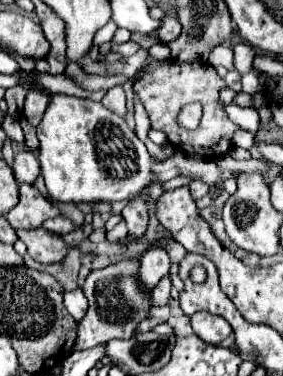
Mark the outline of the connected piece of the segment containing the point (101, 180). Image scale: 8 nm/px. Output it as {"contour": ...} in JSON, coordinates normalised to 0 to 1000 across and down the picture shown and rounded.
{"contour":[[[187,253],[180,274],[131,338],[131,370],[138,370],[138,434],[145,434],[145,465],[159,471],[159,492],[173,519],[194,535],[223,540],[336,540],[336,535],[442,535],[477,519],[491,519],[512,497],[534,487],[576,487],[611,471],[675,471],[724,481],[739,497],[753,497],[767,481],[795,481],[816,471],[816,460],[788,460],[767,449],[767,439],[746,423],[724,423],[710,412],[668,412],[618,396],[618,412],[604,412],[583,428],[548,428],[505,375],[449,338],[442,316],[406,306],[399,295],[371,290],[357,274],[336,269],[293,269],[251,253]]]}

